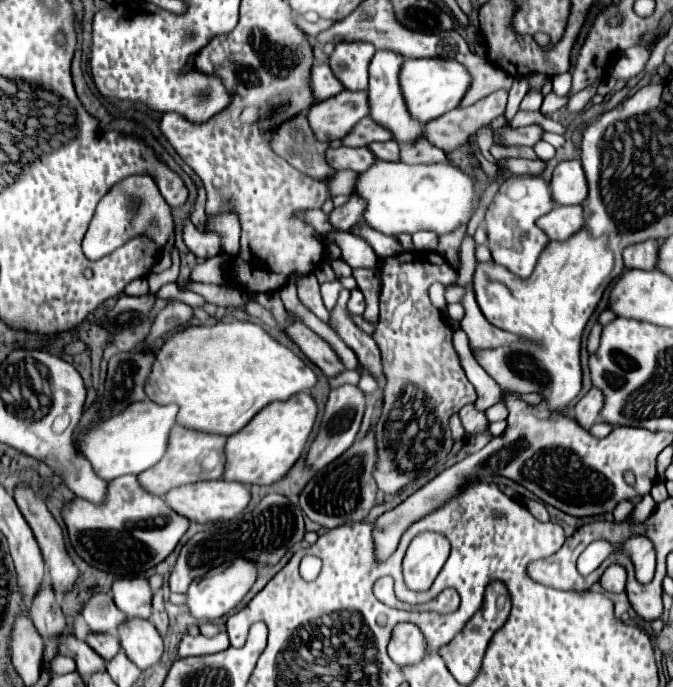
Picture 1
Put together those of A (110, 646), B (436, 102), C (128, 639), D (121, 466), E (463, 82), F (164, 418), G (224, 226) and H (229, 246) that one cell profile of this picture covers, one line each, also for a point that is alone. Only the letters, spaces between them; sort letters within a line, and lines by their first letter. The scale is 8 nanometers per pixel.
A
B E
C
D F
G H

